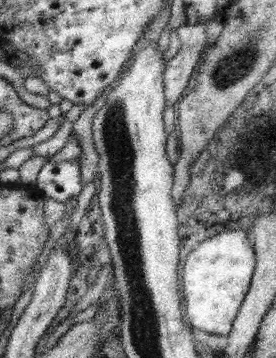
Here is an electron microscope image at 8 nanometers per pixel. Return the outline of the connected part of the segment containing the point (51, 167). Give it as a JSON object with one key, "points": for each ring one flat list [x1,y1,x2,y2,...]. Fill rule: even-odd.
{"points":[[79,161,45,162,38,170,35,186,42,196,65,204,62,218,71,222,73,207,77,204,77,195,81,192,81,174]]}

